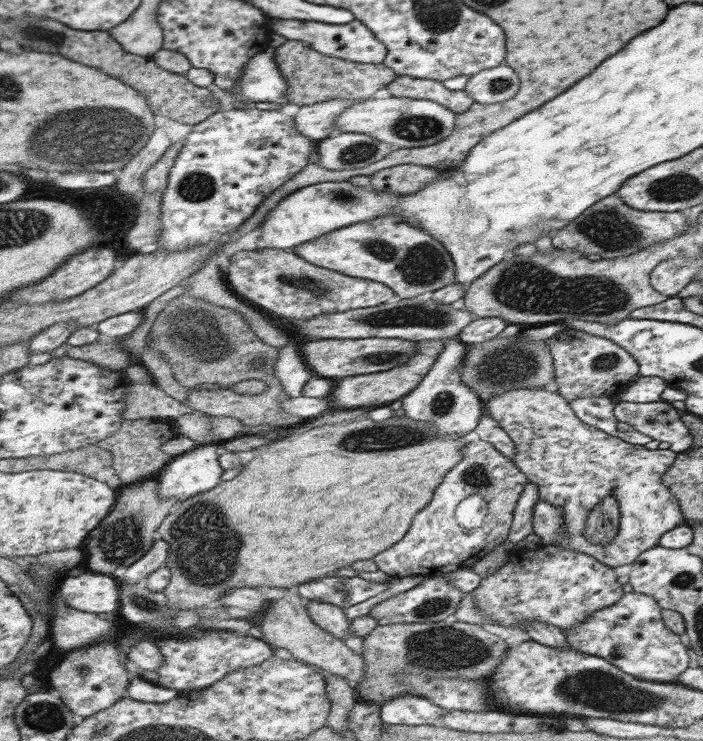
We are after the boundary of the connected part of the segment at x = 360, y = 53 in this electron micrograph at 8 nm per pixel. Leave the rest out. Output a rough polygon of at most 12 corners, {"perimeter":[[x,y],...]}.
{"perimeter":[[268,18],[269,33],[325,57],[380,64],[383,43],[361,22]]}

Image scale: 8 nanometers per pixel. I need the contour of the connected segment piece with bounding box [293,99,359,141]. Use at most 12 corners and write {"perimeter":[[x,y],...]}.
{"perimeter":[[359,101],[300,105],[294,127],[313,141],[335,134],[334,120]]}

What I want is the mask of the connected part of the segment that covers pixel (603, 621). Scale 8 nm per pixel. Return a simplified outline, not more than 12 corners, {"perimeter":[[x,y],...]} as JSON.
{"perimeter":[[625,592],[563,632],[639,680],[687,668],[652,596]]}

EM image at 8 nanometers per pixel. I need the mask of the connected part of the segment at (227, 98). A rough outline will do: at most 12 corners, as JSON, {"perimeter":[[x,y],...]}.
{"perimeter":[[275,48],[247,60],[229,92],[214,88],[221,111],[285,101]]}

